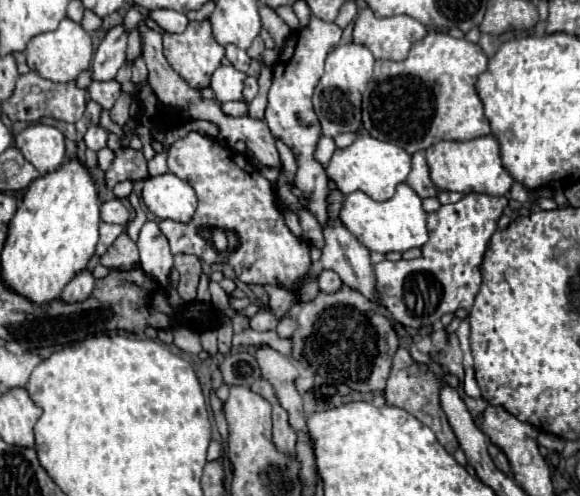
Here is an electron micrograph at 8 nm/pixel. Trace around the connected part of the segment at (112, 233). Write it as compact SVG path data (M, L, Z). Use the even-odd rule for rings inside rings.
M100 223L100 241L96 245L96 255L102 257L106 253L106 249L118 239L118 235L122 233L120 225L110 225L110 223Z

